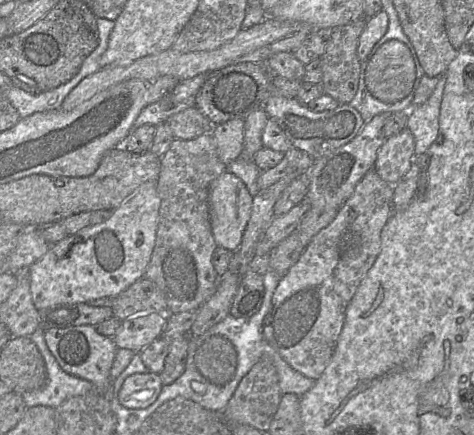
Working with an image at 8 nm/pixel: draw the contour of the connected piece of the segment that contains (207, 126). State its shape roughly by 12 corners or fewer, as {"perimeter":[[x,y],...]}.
{"perimeter":[[197,108],[167,120],[175,138],[212,133],[212,122]]}

